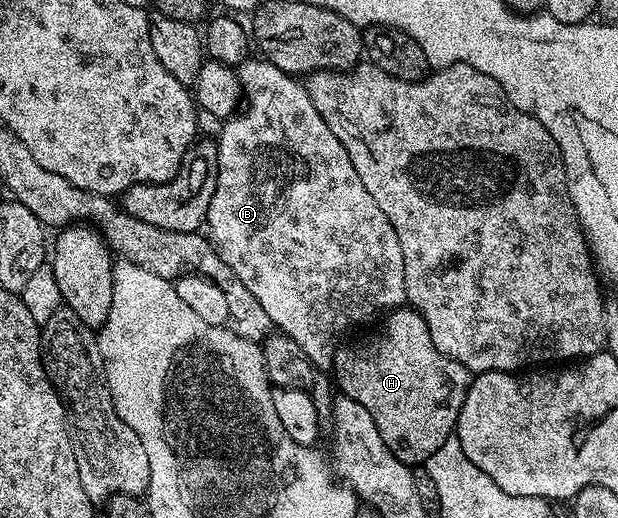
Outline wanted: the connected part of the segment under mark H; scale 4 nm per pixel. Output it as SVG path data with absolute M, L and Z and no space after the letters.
M412 306L393 309L384 320L385 325L366 344L342 343L333 359L331 375L341 387L340 395L359 402L359 406L364 406L367 414L375 418L375 426L379 426L379 435L387 450L391 450L399 462L421 466L431 458L431 454L435 454L435 450L439 450L439 446L443 446L443 442L447 442L449 436L454 435L459 410L463 410L467 398L471 373L466 364L455 362L455 358L447 358L447 354L435 350L427 322L423 322Z

